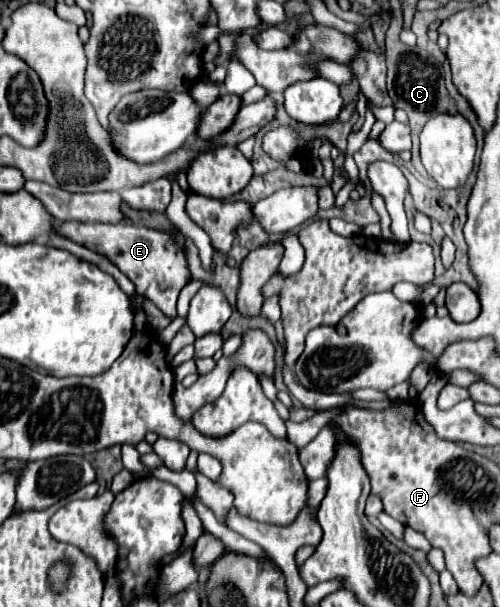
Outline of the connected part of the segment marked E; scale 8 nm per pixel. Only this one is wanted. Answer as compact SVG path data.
M63 222L53 230L75 244L91 248L107 256L133 284L139 294L149 298L167 318L177 318L177 296L181 288L191 280L183 250L173 242L167 232L139 228L133 224L93 224L93 222Z

